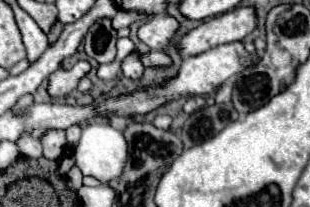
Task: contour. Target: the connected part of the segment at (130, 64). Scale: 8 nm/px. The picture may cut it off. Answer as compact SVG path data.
M133 51L129 53L123 63L121 63L121 69L123 69L123 75L137 81L141 75L143 75L143 63L141 63L141 57L139 57L139 51Z

